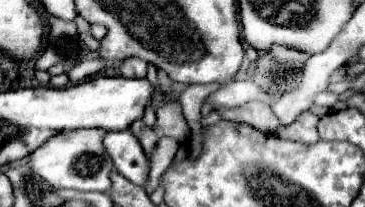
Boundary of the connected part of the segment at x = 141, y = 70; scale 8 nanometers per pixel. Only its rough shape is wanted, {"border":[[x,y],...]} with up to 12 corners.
{"border":[[127,58],[121,64],[125,78],[145,78],[147,62]]}

